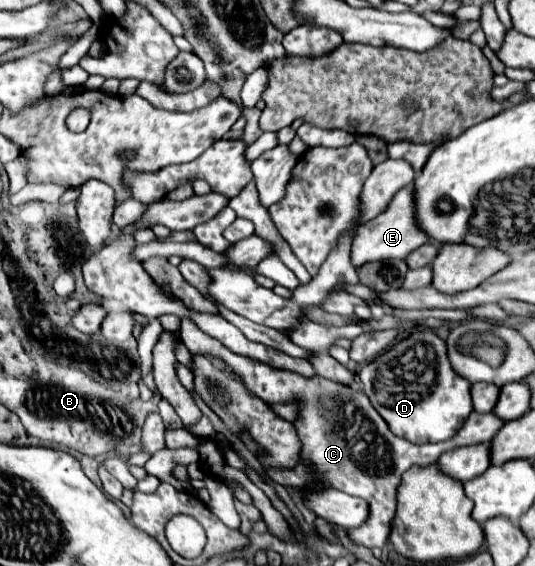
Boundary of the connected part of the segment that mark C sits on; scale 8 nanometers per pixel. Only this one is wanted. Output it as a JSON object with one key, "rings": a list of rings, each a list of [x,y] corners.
{"rings":[[[188,318],[181,319],[180,336],[182,342],[192,354],[216,355],[222,357],[232,371],[244,381],[248,391],[256,397],[260,397],[266,403],[302,403],[300,417],[296,421],[296,431],[302,441],[302,453],[300,461],[294,469],[264,469],[270,479],[282,486],[301,487],[306,481],[314,479],[314,473],[322,473],[322,477],[332,487],[342,487],[344,493],[362,497],[370,505],[370,517],[362,527],[350,529],[350,537],[354,543],[364,545],[368,549],[382,547],[388,541],[390,535],[390,523],[394,519],[396,511],[396,497],[394,491],[398,489],[400,477],[404,471],[408,471],[412,465],[426,467],[434,461],[438,461],[438,455],[444,451],[462,447],[462,445],[474,445],[474,443],[490,443],[492,437],[500,431],[504,425],[502,419],[494,413],[478,413],[472,411],[464,427],[458,431],[456,437],[442,441],[442,443],[426,443],[416,445],[402,437],[396,437],[386,421],[376,413],[376,409],[370,405],[366,393],[362,393],[356,387],[344,387],[340,383],[334,383],[330,379],[322,379],[320,375],[312,379],[304,379],[302,375],[272,369],[270,365],[264,365],[254,359],[246,359],[242,355],[234,355],[230,349],[226,349],[220,341],[202,332],[194,322]]]}

